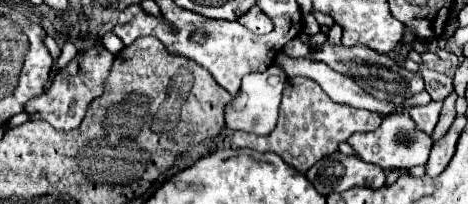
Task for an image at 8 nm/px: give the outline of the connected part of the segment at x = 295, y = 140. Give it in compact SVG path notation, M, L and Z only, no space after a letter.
M289 78L283 90L283 102L279 106L279 122L273 134L255 136L255 134L245 134L245 132L235 132L231 140L237 148L251 148L257 152L275 152L287 164L291 164L301 174L305 174L321 158L333 154L339 142L345 142L355 132L377 130L381 120L383 118L377 112L359 110L347 104L333 102L321 90L321 86L317 86L317 82L309 78Z

